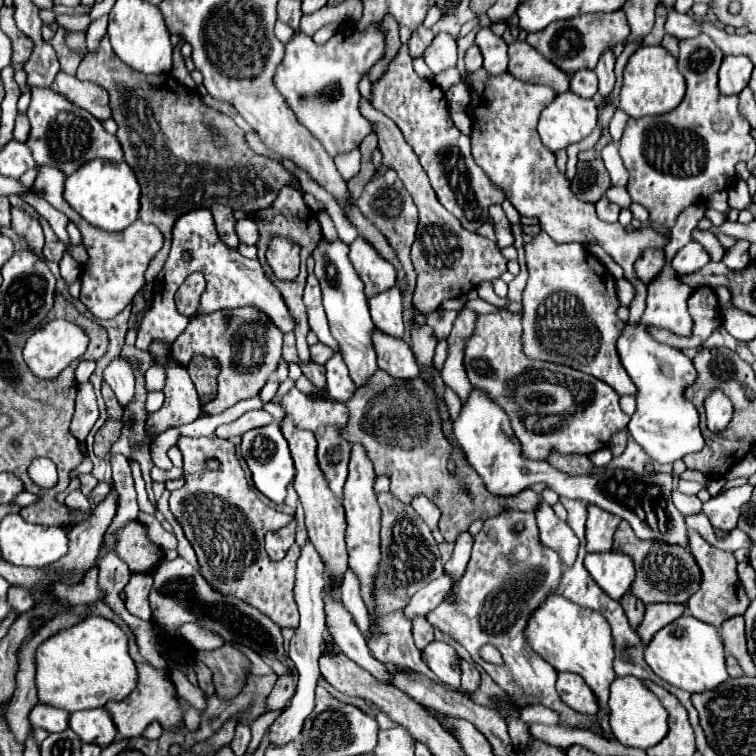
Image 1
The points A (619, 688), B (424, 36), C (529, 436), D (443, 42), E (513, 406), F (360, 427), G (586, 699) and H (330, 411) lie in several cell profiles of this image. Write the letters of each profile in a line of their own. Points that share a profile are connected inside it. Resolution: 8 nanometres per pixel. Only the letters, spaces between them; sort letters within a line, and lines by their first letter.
A
B
C E
D
F
G
H

